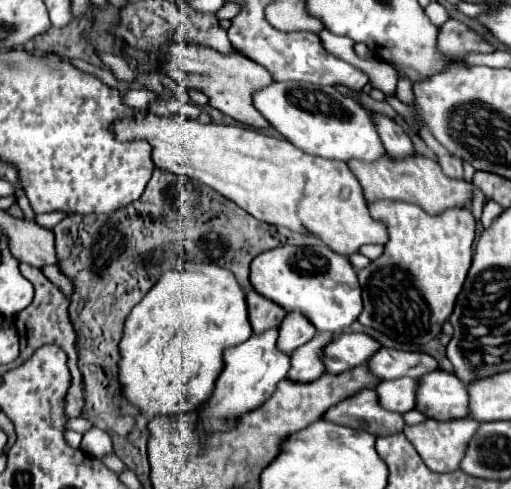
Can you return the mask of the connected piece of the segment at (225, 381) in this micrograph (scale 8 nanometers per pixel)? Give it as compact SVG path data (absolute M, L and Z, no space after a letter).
M274 327L258 335L252 335L248 341L240 345L228 347L228 351L224 349L224 371L220 373L216 389L202 411L202 431L228 431L240 415L260 407L274 393L276 383L284 379L290 369L290 357L276 347L276 339L278 329Z

